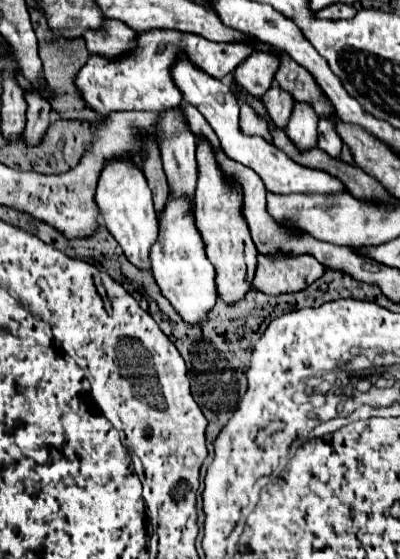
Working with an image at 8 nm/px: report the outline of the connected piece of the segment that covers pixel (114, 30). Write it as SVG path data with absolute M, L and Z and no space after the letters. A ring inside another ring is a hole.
M104 19L104 29L88 31L84 35L86 49L90 55L108 55L108 59L120 59L132 43L136 43L138 31L116 19Z

